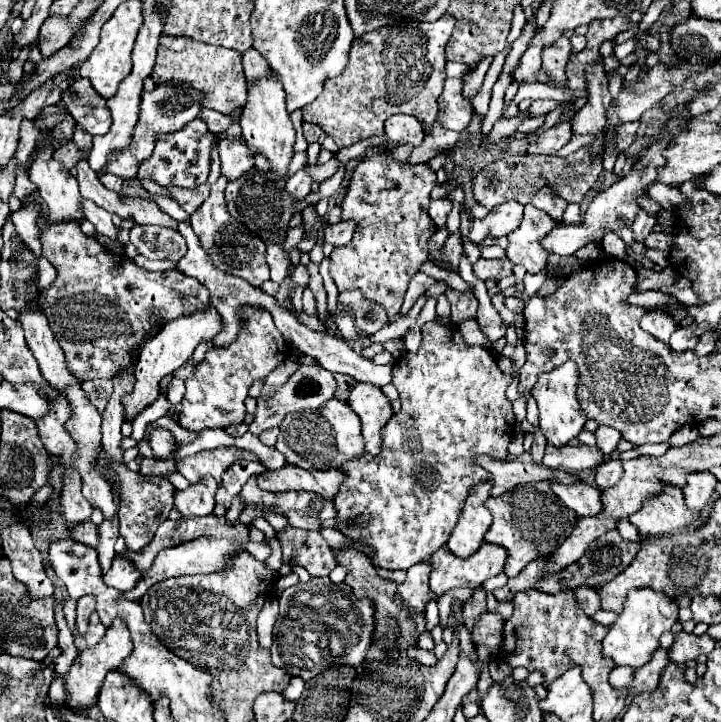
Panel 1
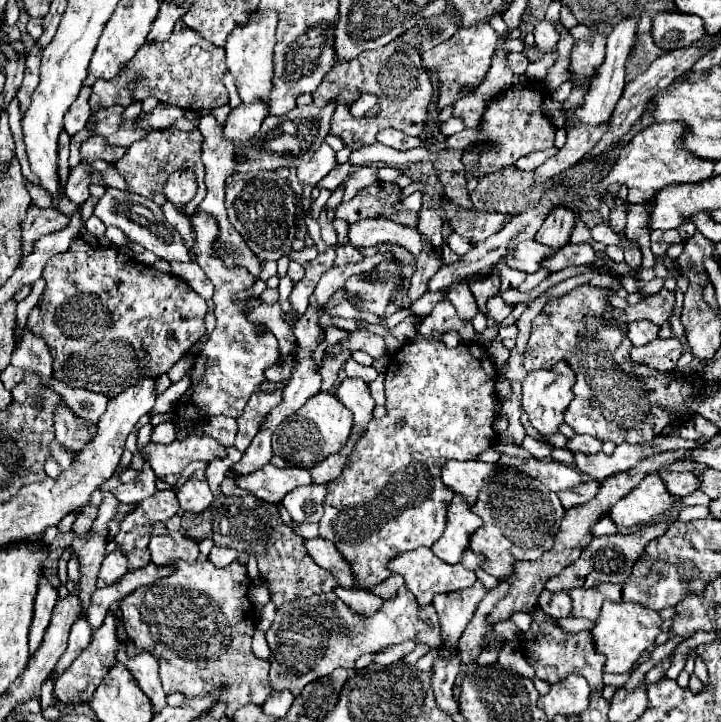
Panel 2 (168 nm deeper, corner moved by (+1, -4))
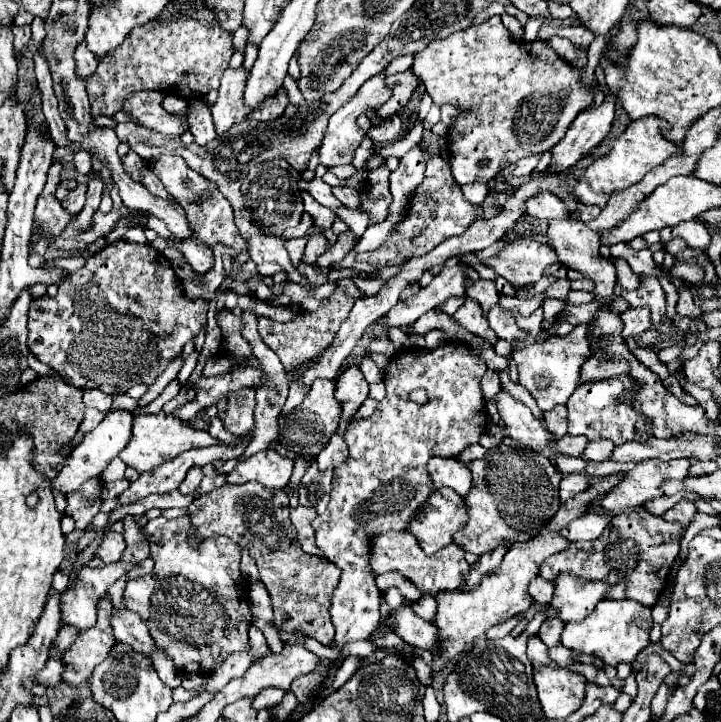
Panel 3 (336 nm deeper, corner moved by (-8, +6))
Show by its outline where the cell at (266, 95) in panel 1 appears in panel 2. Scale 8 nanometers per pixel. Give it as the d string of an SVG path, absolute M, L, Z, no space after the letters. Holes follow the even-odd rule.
M256 8L250 12L250 20L244 26L234 28L230 32L228 42L224 46L226 50L226 64L228 70L234 76L238 94L242 102L254 102L254 100L270 100L270 90L272 90L272 56L274 56L274 46L276 46L276 26L278 26L278 12L274 10L260 10Z

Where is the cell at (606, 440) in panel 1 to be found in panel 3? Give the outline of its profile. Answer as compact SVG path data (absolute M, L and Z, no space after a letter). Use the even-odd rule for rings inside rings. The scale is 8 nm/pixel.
M565 434L561 440L555 442L555 448L567 456L581 456L589 440L585 436L569 436Z

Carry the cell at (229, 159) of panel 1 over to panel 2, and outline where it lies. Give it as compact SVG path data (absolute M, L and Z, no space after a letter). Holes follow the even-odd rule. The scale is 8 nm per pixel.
M254 100L254 104L240 104L232 108L226 124L224 124L224 136L234 140L234 146L244 148L250 138L260 130L262 120L266 118L268 108L262 104L262 100Z

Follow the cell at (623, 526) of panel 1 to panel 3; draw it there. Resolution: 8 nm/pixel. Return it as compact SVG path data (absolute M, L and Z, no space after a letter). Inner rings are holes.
M589 512L579 520L573 520L569 526L565 526L561 530L561 534L567 540L595 540L603 534L603 530L607 528L607 522L611 520L609 514L597 514L597 512Z

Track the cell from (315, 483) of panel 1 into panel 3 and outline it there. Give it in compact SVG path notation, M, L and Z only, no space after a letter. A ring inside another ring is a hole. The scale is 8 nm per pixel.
M263 450L255 456L237 464L233 472L227 474L229 484L245 484L245 482L259 482L267 488L283 490L291 478L293 460L279 456L275 450Z

